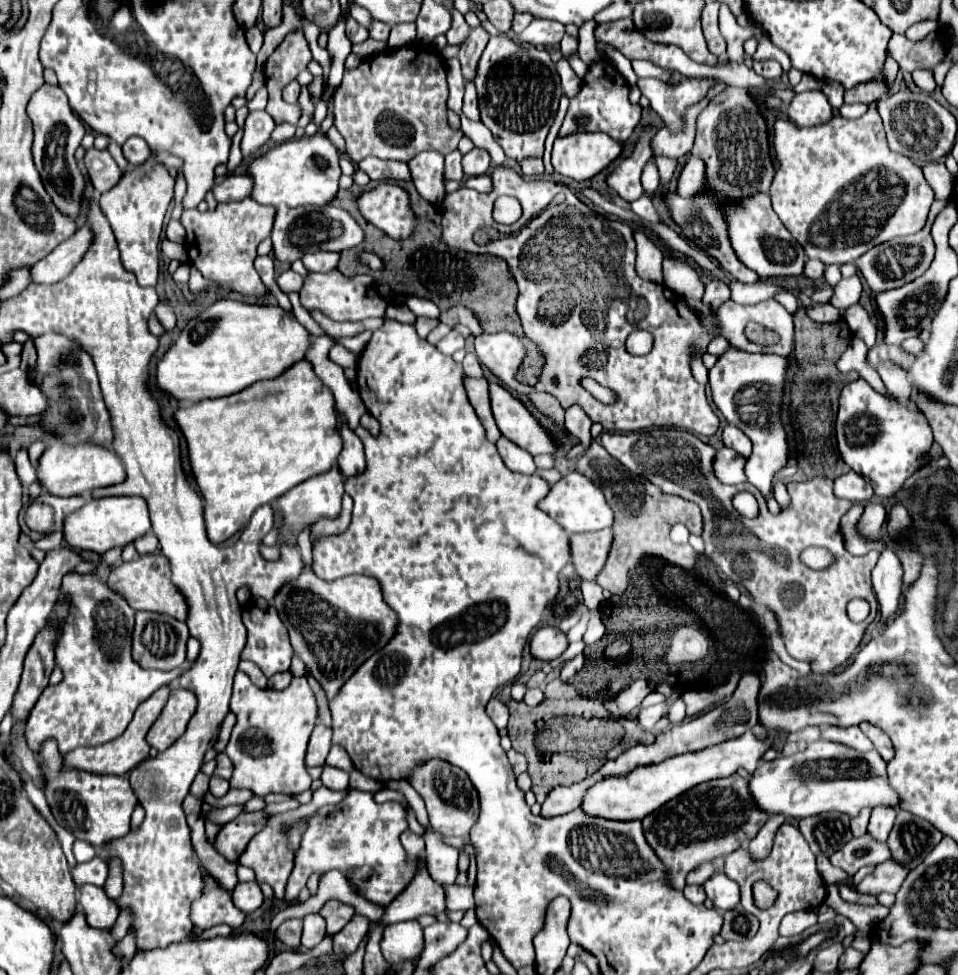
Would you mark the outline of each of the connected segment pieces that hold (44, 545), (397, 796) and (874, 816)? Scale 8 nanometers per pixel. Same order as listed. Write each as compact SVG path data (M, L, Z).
M51 532L51 534L43 536L39 542L35 542L35 546L47 552L47 550L59 548L59 546L61 546L61 542L63 542L63 534L61 534L61 532Z
M382 789L374 794L374 800L379 804L385 803L386 801L397 801L407 809L405 797L398 791Z
M875 806L873 812L871 812L871 820L869 820L869 828L867 832L875 838L875 840L881 840L885 842L887 840L887 834L891 832L891 826L895 822L895 808L893 806Z

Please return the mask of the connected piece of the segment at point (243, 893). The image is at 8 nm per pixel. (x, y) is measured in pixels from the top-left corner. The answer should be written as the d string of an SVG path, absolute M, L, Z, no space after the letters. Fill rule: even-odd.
M257 882L237 884L235 890L231 892L231 898L233 898L233 904L245 914L255 912L263 904L263 894L261 894L261 888L257 886Z

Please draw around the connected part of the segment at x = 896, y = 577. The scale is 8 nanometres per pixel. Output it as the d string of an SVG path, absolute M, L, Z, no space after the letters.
M883 548L879 552L879 562L873 568L873 590L881 606L881 618L893 614L899 598L901 586L901 562L893 548Z

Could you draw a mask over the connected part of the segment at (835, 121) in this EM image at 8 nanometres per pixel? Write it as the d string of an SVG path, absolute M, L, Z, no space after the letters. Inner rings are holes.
M873 106L857 120L837 114L829 122L813 128L799 128L791 122L777 120L773 124L771 142L777 160L775 178L769 190L773 210L797 244L805 250L807 258L841 266L855 262L873 246L897 236L915 234L925 226L935 192L927 184L919 166L915 166L907 156L889 150L883 122Z

